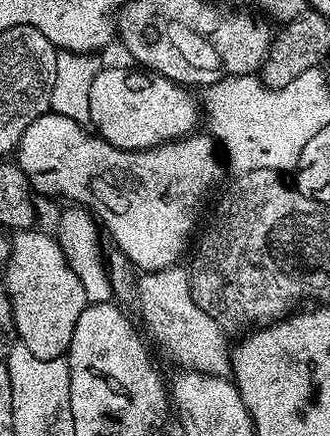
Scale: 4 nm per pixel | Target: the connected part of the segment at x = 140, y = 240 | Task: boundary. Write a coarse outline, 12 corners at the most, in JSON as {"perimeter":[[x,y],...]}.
{"perimeter":[[51,112],[16,161],[139,271],[173,267],[222,170],[206,132],[121,150]]}

